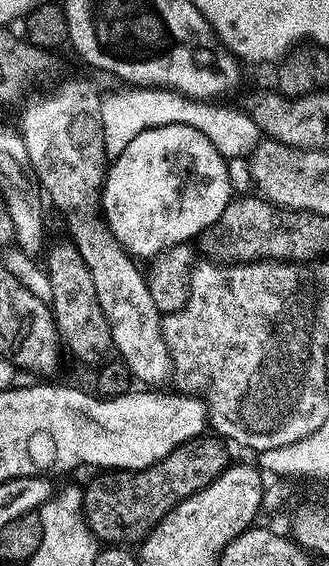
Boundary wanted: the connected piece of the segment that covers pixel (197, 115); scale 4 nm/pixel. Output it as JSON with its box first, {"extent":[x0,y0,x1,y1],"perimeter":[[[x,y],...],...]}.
{"extent":[100,86,262,196],"perimeter":[[[129,86],[127,89],[120,90],[124,91],[107,92],[105,90],[100,96],[100,129],[104,132],[104,154],[109,160],[118,158],[122,149],[126,149],[126,145],[130,145],[130,141],[134,141],[134,137],[138,137],[138,133],[142,133],[146,129],[154,129],[162,125],[190,125],[190,129],[198,129],[198,133],[202,133],[206,137],[206,141],[210,141],[210,145],[214,145],[214,149],[218,149],[220,156],[227,161],[228,180],[233,192],[237,196],[241,196],[247,195],[253,190],[248,159],[244,157],[251,156],[262,136],[258,125],[248,116],[247,110],[240,108],[239,111],[236,107],[219,107],[221,104],[216,101],[187,99],[184,95],[180,95],[176,91],[166,91],[163,87]]]}

